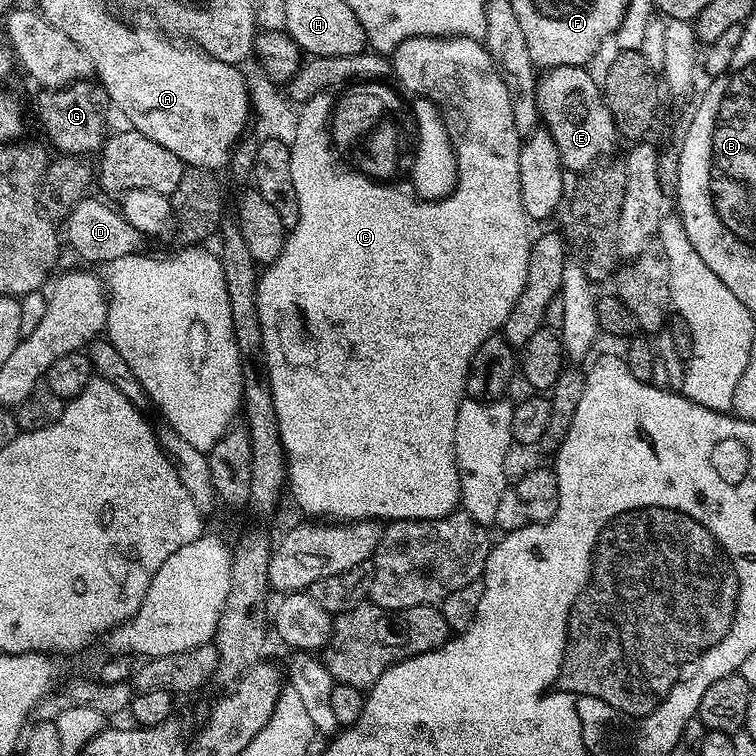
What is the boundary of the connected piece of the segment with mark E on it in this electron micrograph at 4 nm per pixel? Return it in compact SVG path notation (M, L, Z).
M558 66L547 69L536 81L536 102L543 127L553 136L563 167L583 174L601 163L616 148L618 129L601 85L587 67Z

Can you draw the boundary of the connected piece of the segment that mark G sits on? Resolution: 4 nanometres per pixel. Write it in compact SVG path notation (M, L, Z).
M92 78L76 80L65 88L45 88L37 93L36 112L44 123L44 132L48 135L49 142L57 148L57 153L70 156L99 153L109 131L108 112L110 113L109 98L99 82Z

